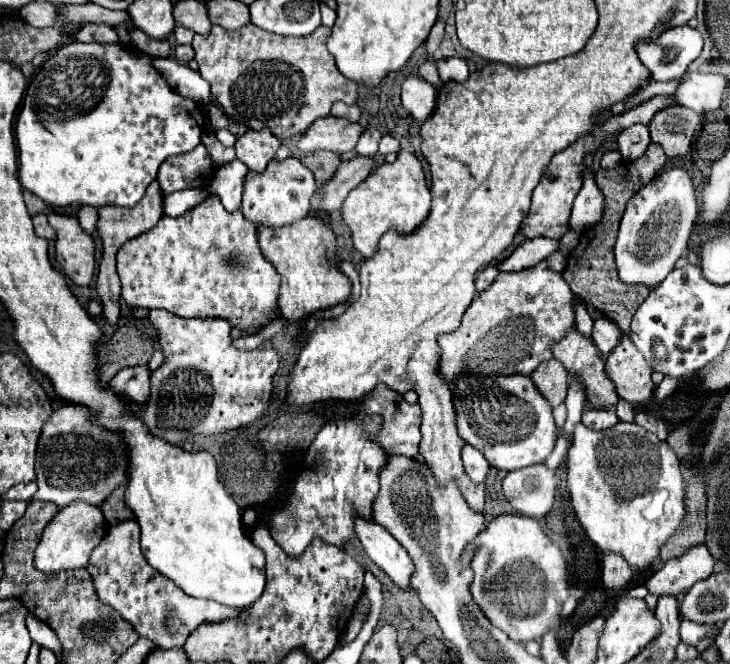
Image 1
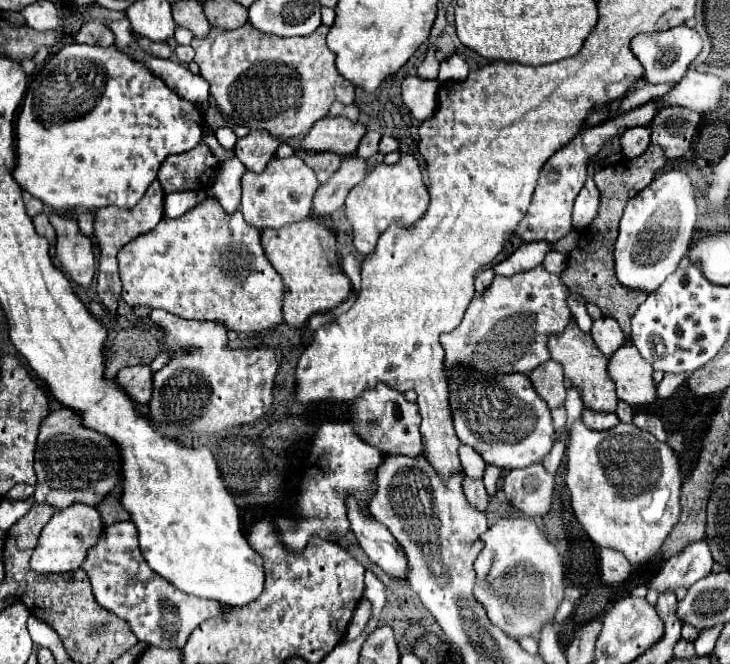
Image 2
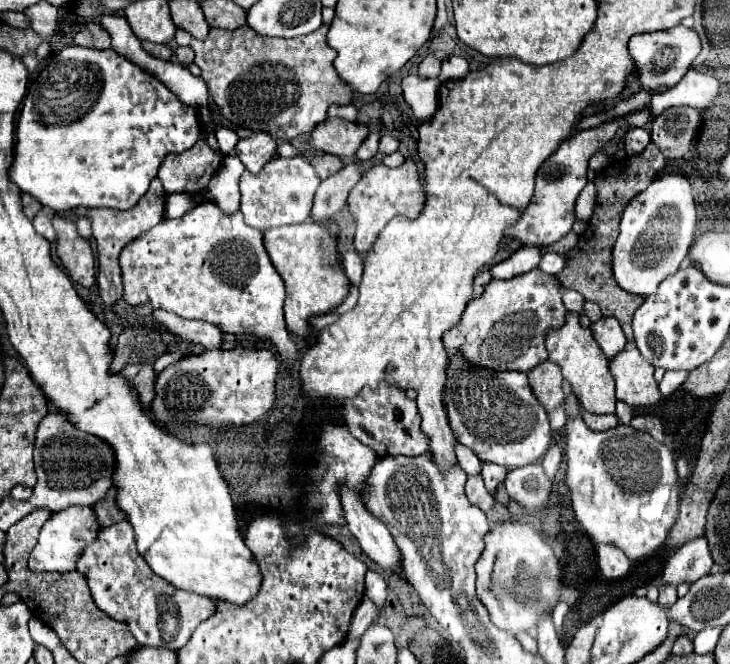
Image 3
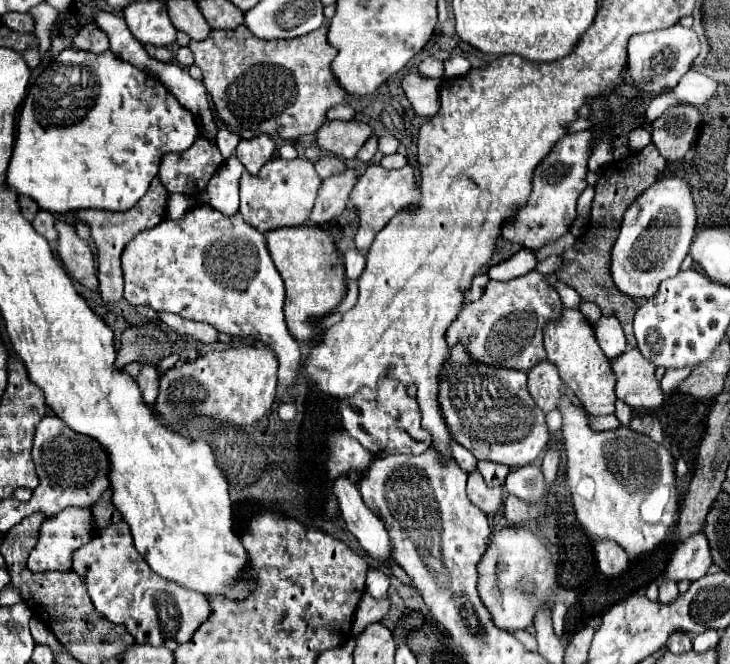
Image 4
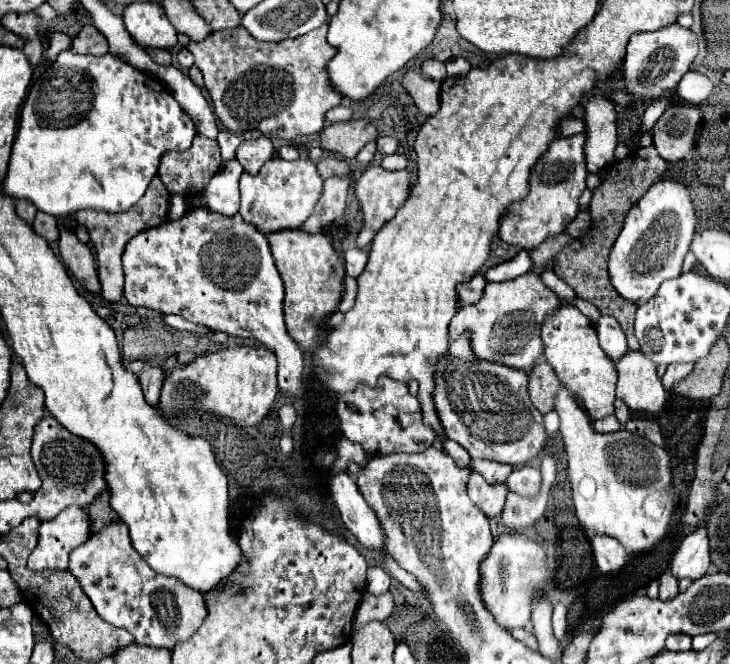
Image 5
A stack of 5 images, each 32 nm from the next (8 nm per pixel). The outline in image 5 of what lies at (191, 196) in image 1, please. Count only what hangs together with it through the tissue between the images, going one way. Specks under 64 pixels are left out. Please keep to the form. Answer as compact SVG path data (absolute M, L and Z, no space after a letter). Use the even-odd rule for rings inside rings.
M174 194L174 196L170 198L170 208L168 208L168 216L170 216L172 220L176 220L176 218L184 216L188 208L190 208L190 206L188 206L188 200L186 200L184 196L180 196L180 194Z

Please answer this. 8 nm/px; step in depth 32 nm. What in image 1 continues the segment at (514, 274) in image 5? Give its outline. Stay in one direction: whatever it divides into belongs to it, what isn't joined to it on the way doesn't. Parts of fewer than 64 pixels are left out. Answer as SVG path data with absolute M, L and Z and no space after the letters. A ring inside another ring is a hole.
M532 238L524 240L510 258L506 258L500 264L502 272L516 272L522 268L530 268L532 264L544 260L546 256L554 254L560 250L560 240L558 238Z

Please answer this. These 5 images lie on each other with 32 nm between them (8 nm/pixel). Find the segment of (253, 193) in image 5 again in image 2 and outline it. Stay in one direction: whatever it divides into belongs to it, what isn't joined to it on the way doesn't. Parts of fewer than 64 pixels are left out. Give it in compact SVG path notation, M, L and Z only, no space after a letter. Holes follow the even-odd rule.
M272 158L264 172L246 172L242 178L242 214L244 220L258 230L262 228L280 228L286 224L300 222L310 216L312 196L318 190L320 182L312 168L304 164L302 158Z

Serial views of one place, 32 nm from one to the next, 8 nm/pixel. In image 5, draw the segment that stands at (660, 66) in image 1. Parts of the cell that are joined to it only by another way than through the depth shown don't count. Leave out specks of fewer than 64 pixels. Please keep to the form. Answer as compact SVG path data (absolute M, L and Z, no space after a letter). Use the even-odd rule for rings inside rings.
M672 24L656 32L634 34L628 42L626 60L622 66L626 88L640 100L656 100L666 90L674 90L678 86L680 78L690 70L690 64L694 62L696 54L698 54L696 34L690 28L682 28L680 24Z

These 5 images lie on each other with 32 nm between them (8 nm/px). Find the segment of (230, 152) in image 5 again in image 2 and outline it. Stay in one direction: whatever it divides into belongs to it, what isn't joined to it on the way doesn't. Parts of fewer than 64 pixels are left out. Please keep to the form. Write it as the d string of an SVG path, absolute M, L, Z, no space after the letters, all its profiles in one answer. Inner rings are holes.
M218 128L216 138L222 142L224 148L234 148L234 144L236 144L236 134L230 128Z

